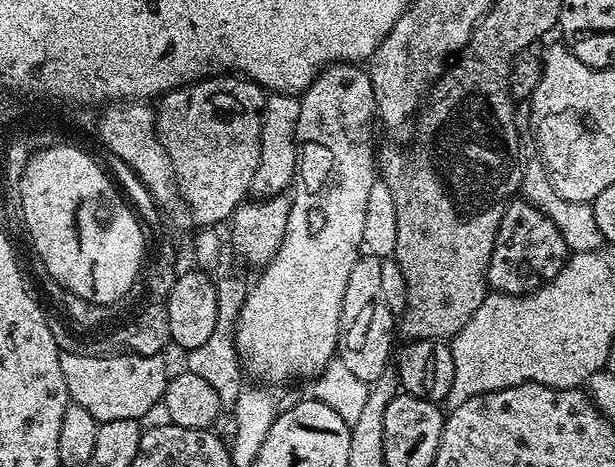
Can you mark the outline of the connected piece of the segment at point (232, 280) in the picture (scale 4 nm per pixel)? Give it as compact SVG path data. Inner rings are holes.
M232 267L225 271L224 275L215 278L216 283L216 307L217 317L213 333L200 345L198 349L192 349L187 355L188 371L201 377L208 385L212 386L220 397L220 403L224 409L232 409L236 398L242 392L244 386L244 372L235 349L235 329L238 326L240 309L246 300L249 291L247 280L244 281L242 271L238 267Z

